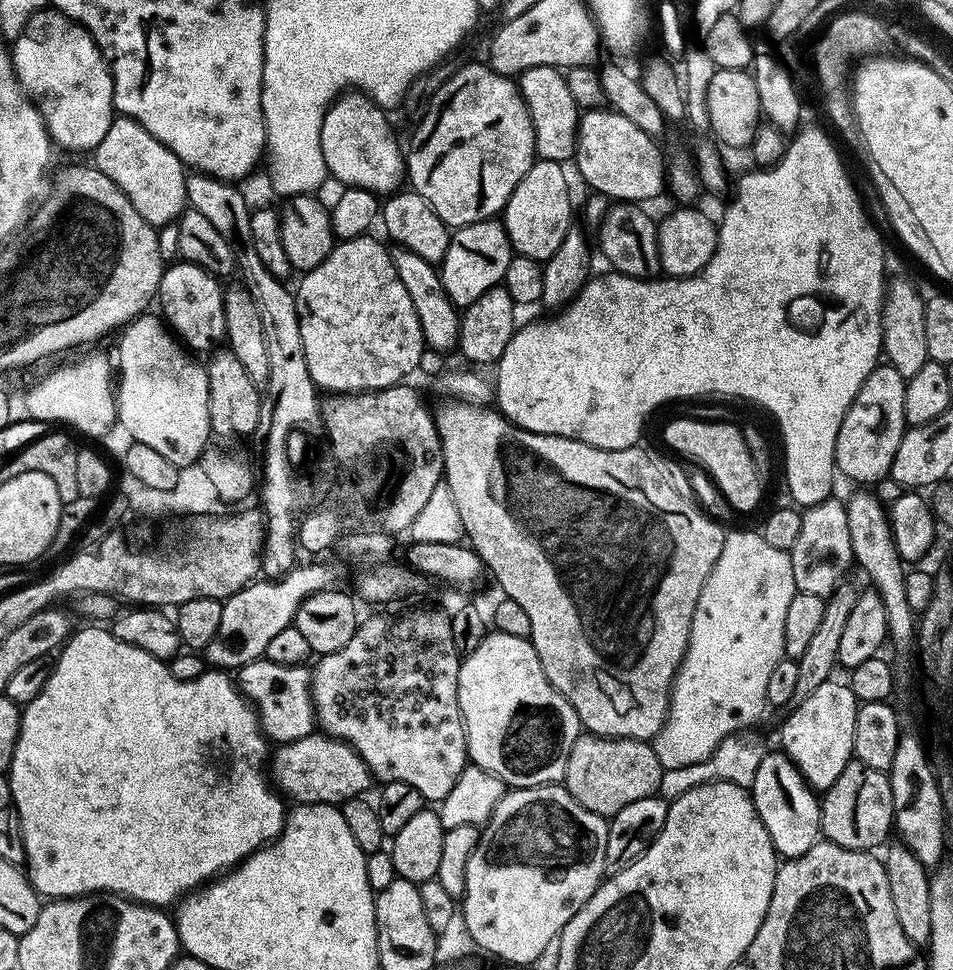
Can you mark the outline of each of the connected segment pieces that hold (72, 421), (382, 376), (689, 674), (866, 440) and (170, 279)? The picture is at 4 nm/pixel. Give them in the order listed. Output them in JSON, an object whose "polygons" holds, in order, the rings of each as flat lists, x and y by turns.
{"polygons":[[[84,356,77,364,68,364,65,368,42,377,29,390,24,408,28,411,25,413,33,420,57,420,60,423,57,425,77,428,88,436,106,435,118,424,113,361,111,364,104,356]],[[363,234,361,236,356,236,352,240,340,240,339,243,335,245,332,249,332,253,321,262,318,266,314,266,314,270,303,273,299,277,300,285,295,285,294,295,296,298,296,309,298,310,298,326,302,330,302,350,306,350,306,370,310,370,310,378,316,383,317,389,323,390,328,394,343,394,345,392,377,392,383,388,389,388,395,384,407,381,409,379,408,375,415,370,420,364,420,359,423,358,424,352,426,353,426,345,424,343,424,335,422,334,422,326,418,322,418,314,414,314,414,302,410,302,410,294,406,294,406,286,402,286,402,278,398,278,398,270,394,270,394,262,392,261,391,251,386,247,383,248,378,241,372,237,372,234]],[[729,531,725,535,722,554,718,554,718,562,712,567,710,578,706,578,706,586,702,586,702,594,698,598,698,606,694,610,694,618,690,626,688,649,684,655,684,661,680,663,680,669,676,671,676,677,672,679,672,691,668,698,668,718,664,721,662,730,655,740,651,741,653,750,658,754,658,762,661,768,670,770,681,769,686,766,694,766,695,763,700,763,710,758,726,737,751,729,751,724,763,714,764,708,767,709,769,707,769,702,766,698,766,685,770,679,771,672,774,670,774,666,778,666,778,662,785,659,784,631,786,630,786,606,790,606,790,598,794,598,796,592,789,553,778,550,775,546,770,546,770,542,766,542,759,531]],[[881,363,862,382,850,410,846,410,846,418,842,418,842,426,838,430,836,443,836,471,841,477,860,484,856,486,875,486,888,476,890,466,894,462,894,454,898,454,898,442,902,442,906,431,904,422,904,403,906,402,906,378,898,374,891,364]],[[187,262,172,263,165,267,160,279,158,305,160,304,162,319,185,349,193,353,211,353,226,340,225,289,220,288,221,281,202,266]]]}

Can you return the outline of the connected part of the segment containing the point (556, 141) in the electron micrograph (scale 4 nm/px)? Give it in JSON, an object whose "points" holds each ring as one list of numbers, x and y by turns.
{"points":[[539,64,520,73,518,87,534,126,537,157,542,160,571,161,576,150,578,109,574,98,570,98,570,90,566,90,564,72,549,64]]}

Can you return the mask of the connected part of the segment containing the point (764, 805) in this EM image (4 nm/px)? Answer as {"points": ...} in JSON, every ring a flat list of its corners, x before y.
{"points":[[769,751,762,758,750,787,750,795,758,810,758,818,762,818,762,826,766,826,766,834,770,834,777,857,793,860,806,854,806,850,821,839,820,800,802,778,798,766,794,766,783,751,775,751]]}

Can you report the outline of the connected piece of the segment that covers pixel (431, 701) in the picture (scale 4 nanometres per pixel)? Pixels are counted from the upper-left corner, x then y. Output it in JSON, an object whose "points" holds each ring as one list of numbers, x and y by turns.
{"points":[[416,608,413,612,404,612,401,616,372,616,369,620,361,619,356,626,354,638,342,646,342,650,334,650,334,654,326,654,319,657,315,662,316,668,311,669,312,673,312,705,316,711,316,722,319,731,325,736,333,736,335,740,346,742,366,762,373,777,381,785,390,782,406,782,406,786,414,786,418,794,422,794,425,801,439,802,454,790,454,782,462,774,462,770,467,768,470,761,468,758,468,747,464,738,464,719,460,713,460,703,458,702,458,670,460,669,461,653,456,651,454,646,454,630,452,629,451,615,440,608]]}

